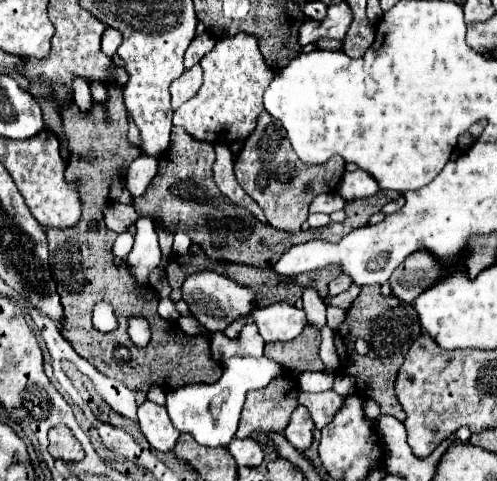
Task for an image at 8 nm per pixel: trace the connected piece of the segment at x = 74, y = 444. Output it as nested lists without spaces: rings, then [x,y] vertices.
[[[54,426],[48,432],[48,440],[50,440],[48,452],[54,458],[62,458],[66,462],[76,462],[84,458],[84,450],[80,442],[74,438],[74,434],[66,426]]]

